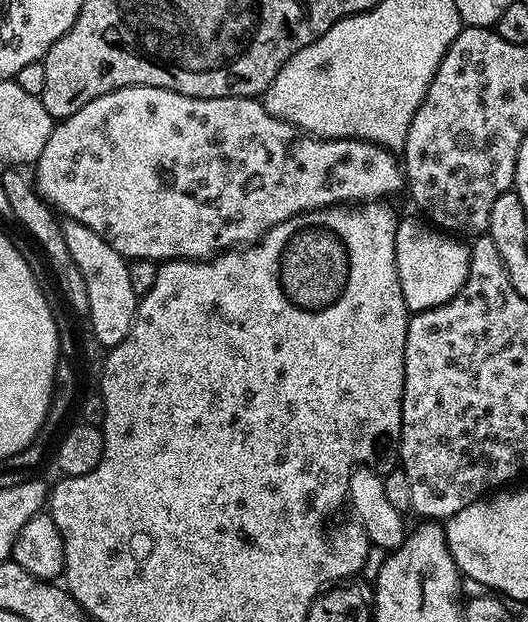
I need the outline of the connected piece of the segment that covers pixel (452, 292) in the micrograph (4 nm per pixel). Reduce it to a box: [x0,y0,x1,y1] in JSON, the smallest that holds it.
[395,217,469,312]

